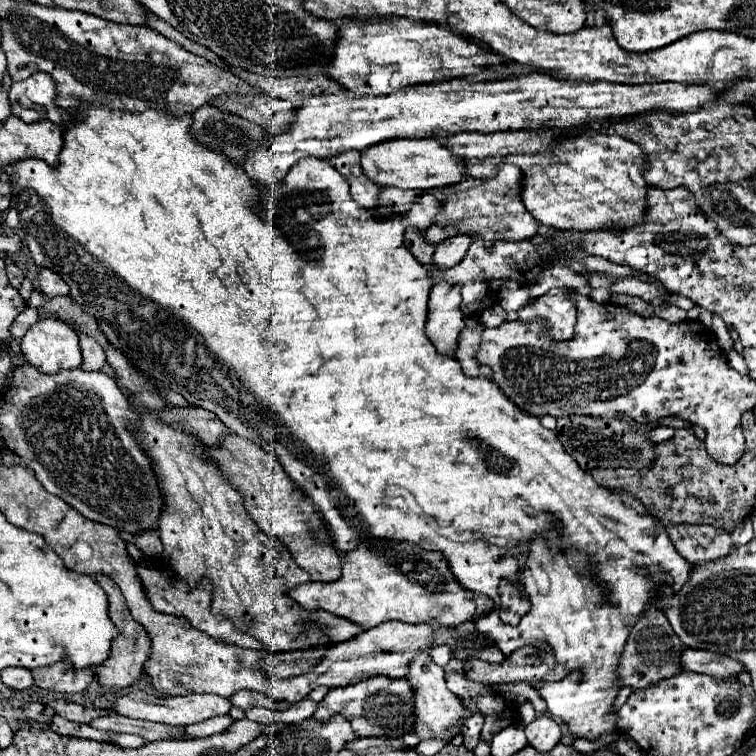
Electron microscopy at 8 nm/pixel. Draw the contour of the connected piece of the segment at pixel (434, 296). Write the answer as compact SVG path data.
M459 283L433 285L429 295L429 313L425 335L441 355L455 355L459 335L465 327L465 315L459 311Z

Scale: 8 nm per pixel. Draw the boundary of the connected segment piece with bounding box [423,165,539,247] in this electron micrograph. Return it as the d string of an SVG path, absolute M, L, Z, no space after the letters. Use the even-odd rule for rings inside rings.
M513 165L513 177L507 177L503 169L497 169L497 177L487 179L467 191L455 193L449 197L447 205L443 205L433 225L423 233L427 243L439 243L451 235L469 233L473 237L481 237L487 247L497 239L511 239L511 241L523 241L531 239L537 233L539 223L533 219L533 215L523 207L523 201L519 199L519 167Z

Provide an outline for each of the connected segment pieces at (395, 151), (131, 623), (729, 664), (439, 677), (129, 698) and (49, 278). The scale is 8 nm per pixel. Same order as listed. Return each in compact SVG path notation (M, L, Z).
M391 139L387 143L377 143L361 153L363 173L381 187L401 187L401 189L431 189L461 181L465 177L463 163L455 159L437 139Z
M97 575L95 579L105 589L107 597L109 597L109 617L111 617L111 621L117 623L117 627L121 629L121 637L117 637L117 641L113 645L113 651L111 651L111 657L107 659L107 663L101 663L97 667L97 675L99 675L99 683L103 685L105 691L109 691L109 689L119 691L123 687L129 687L139 677L139 673L143 669L143 663L149 659L149 653L151 653L151 639L149 639L149 633L141 627L141 623L137 623L131 617L121 589L115 583L111 583L111 579L107 579L107 575Z
M687 647L681 651L681 669L711 677L735 677L745 667L741 663L735 663L731 657Z
M417 651L415 659L409 663L407 681L413 687L413 707L415 707L415 723L413 729L419 735L419 739L433 739L443 737L443 731L457 723L463 717L463 705L461 701L445 687L443 679L443 667L435 665L427 651Z
M129 691L123 695L117 695L115 703L113 703L115 713L131 717L131 719L145 719L145 721L157 721L157 723L165 723L165 725L191 725L191 723L199 723L205 721L209 717L215 715L223 715L229 713L231 703L227 697L221 695L211 695L211 693L191 693L191 695L181 695L181 697L159 697L159 695L149 695L145 691Z
M51 269L39 271L39 289L43 289L45 295L49 295L49 297L69 295L69 285Z

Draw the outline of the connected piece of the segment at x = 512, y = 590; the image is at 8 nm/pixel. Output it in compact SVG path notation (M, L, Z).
M501 579L499 583L499 595L501 595L501 607L499 607L499 617L503 623L513 623L519 621L531 607L529 599L523 595L521 587L511 583L509 579Z

